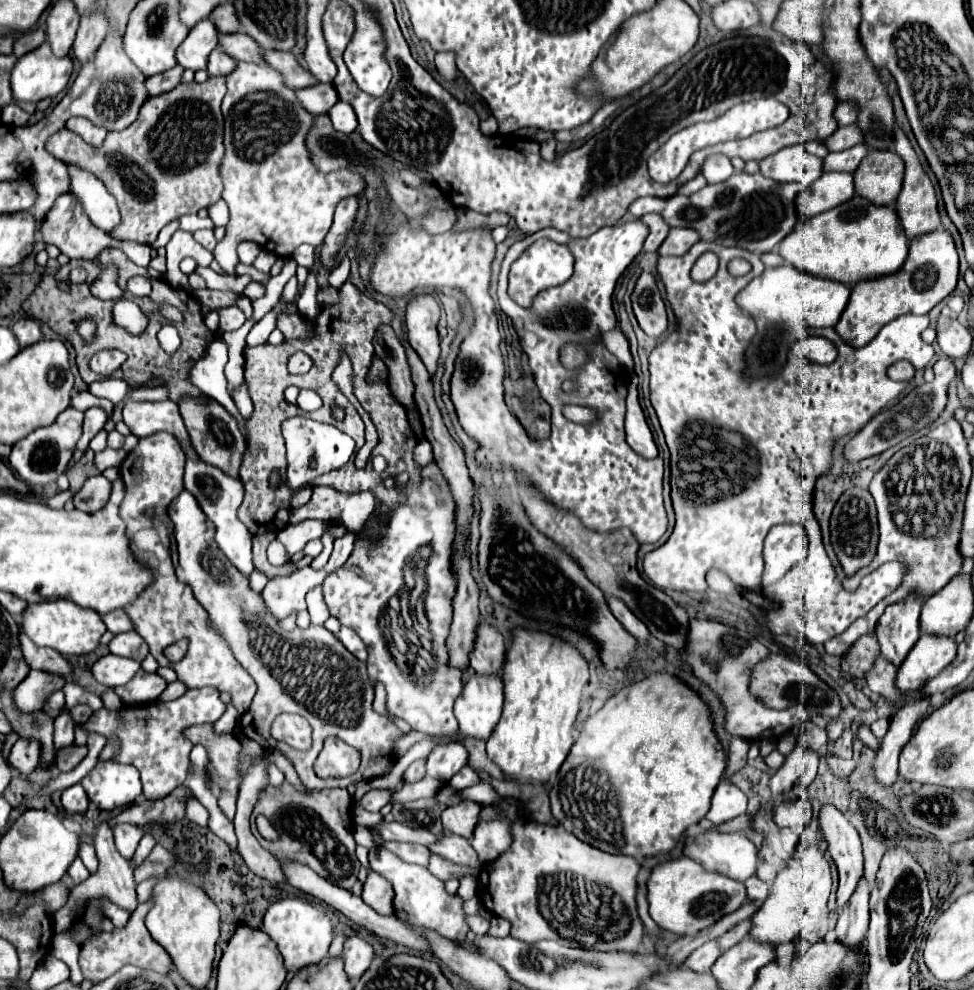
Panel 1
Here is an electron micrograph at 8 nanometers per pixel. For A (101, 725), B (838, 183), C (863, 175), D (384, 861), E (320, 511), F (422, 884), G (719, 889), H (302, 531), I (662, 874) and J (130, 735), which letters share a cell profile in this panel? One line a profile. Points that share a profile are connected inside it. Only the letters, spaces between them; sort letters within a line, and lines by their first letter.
A J
B
C
D F
E
G I
H

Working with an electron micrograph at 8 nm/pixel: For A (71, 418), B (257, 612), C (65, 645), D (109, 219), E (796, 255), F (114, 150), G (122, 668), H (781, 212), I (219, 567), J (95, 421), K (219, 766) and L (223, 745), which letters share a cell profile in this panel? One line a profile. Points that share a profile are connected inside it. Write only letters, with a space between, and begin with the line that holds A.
A
B I
C
D
E
F
G
H
J
K L

